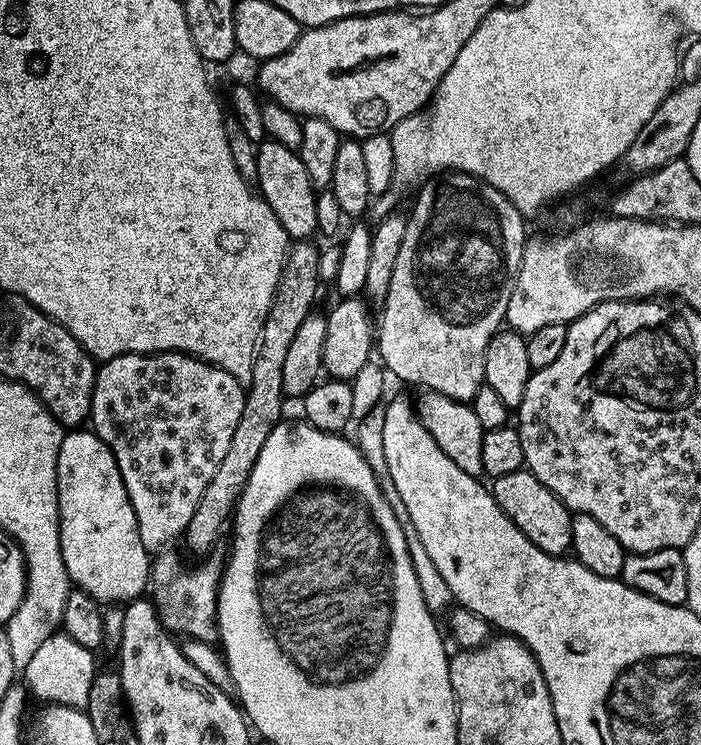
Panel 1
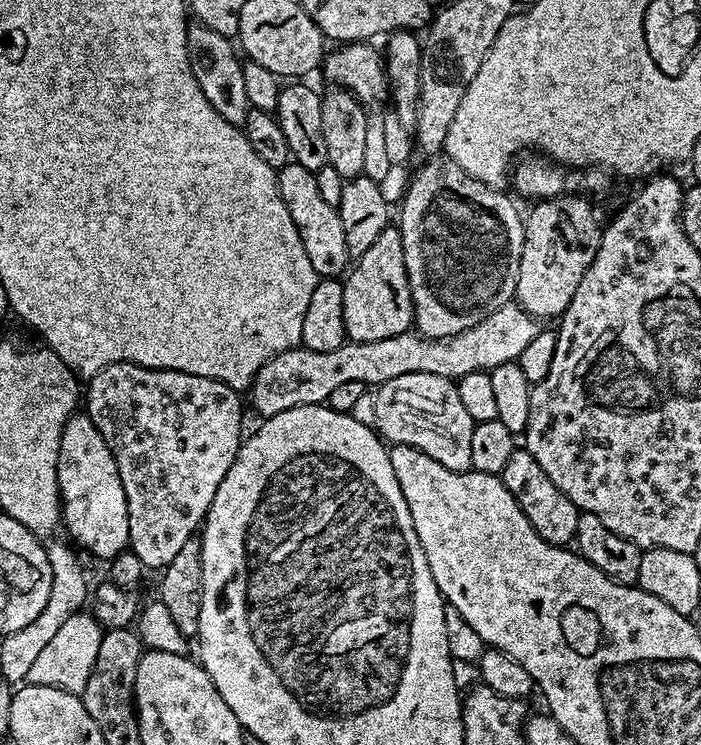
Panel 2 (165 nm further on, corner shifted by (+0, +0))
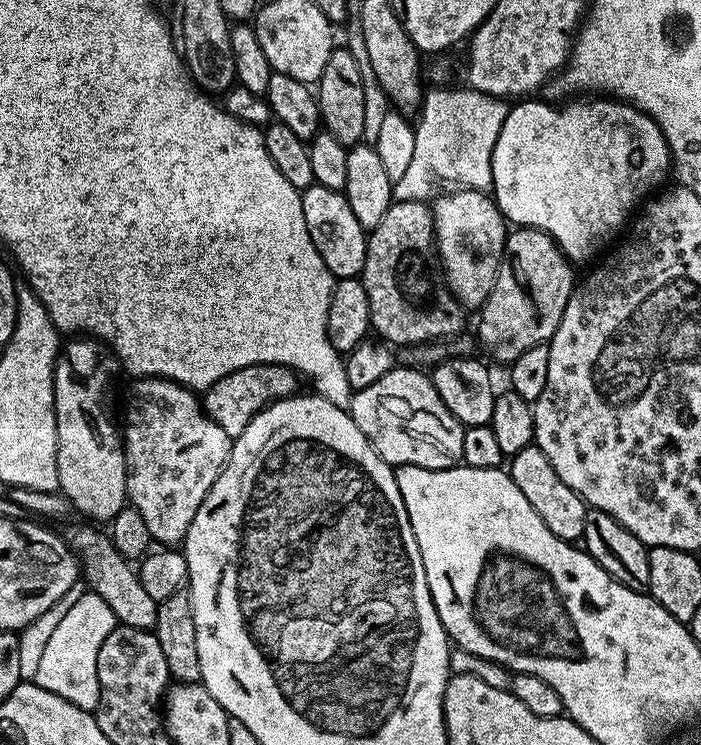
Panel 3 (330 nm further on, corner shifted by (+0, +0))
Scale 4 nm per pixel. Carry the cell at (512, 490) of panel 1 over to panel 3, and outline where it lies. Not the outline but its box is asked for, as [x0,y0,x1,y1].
[506,442,589,542]

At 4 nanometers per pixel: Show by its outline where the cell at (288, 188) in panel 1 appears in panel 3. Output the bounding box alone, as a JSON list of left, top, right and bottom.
[300,184,368,277]

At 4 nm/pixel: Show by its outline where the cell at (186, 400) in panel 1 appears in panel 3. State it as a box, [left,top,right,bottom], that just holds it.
[122,376,233,546]

